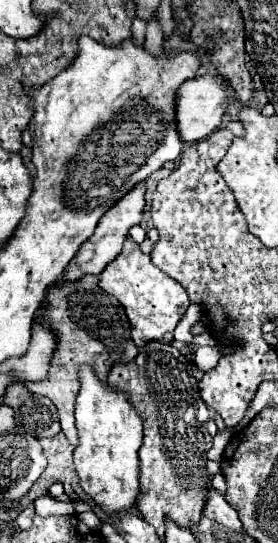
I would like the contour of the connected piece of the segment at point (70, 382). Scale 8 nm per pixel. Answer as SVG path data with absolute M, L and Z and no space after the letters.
M83 276L77 282L57 282L49 288L47 306L43 310L43 320L57 334L57 350L51 360L49 376L41 382L27 382L33 394L47 396L59 410L61 428L67 440L77 446L77 428L75 428L75 398L79 394L79 368L91 366L99 380L107 384L107 374L113 364L129 364L137 358L139 348L131 340L131 324L125 314L125 308L117 298L107 294L99 286L97 276Z

